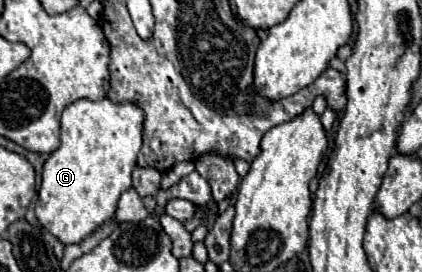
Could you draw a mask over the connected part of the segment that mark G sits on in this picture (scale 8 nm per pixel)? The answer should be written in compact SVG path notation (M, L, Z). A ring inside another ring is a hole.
M108 98L98 102L78 100L64 108L62 142L44 162L36 202L38 222L64 246L80 244L114 218L120 194L132 186L130 176L142 146L142 122L144 112L138 106L114 104Z

